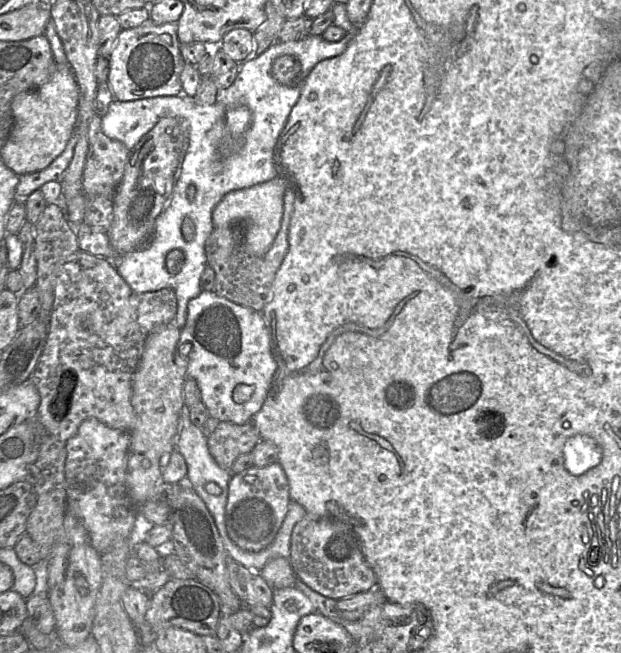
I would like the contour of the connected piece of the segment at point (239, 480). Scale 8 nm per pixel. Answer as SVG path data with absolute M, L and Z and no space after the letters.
M280 463L257 467L252 465L233 474L229 481L225 521L229 536L242 549L257 552L266 548L275 538L290 504L289 482Z

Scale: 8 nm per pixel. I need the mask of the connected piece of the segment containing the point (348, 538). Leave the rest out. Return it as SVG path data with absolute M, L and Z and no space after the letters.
M306 513L293 527L290 544L295 575L313 590L336 600L377 587L377 578L366 561L352 527L340 520Z

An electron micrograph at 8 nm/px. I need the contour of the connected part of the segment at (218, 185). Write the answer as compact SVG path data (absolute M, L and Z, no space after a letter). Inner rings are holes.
M309 34L297 41L276 40L262 54L241 63L233 84L219 90L216 102L211 105L201 105L193 97L184 94L124 102L114 99L101 117L104 134L122 142L129 150L161 118L180 119L188 150L170 200L157 217L149 241L114 259L116 269L135 292L174 291L178 307L173 323L180 329L186 324L189 300L202 291L200 278L207 265L205 243L214 229L213 209L227 193L269 181L278 175L274 162L275 148L291 110L300 98L304 80L320 61L344 53L352 36L347 34L338 42L326 41L322 35ZM282 55L292 55L301 63L298 84L295 86L280 85L271 73L274 60ZM241 105L250 109L252 123L243 136L240 148L231 150L224 141L225 115L230 108Z

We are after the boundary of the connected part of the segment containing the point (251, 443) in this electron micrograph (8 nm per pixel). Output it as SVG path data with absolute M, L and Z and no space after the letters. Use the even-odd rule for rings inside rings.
M219 421L215 430L207 435L209 452L216 463L225 470L230 470L238 456L250 453L261 440L261 436L252 424L236 424Z

